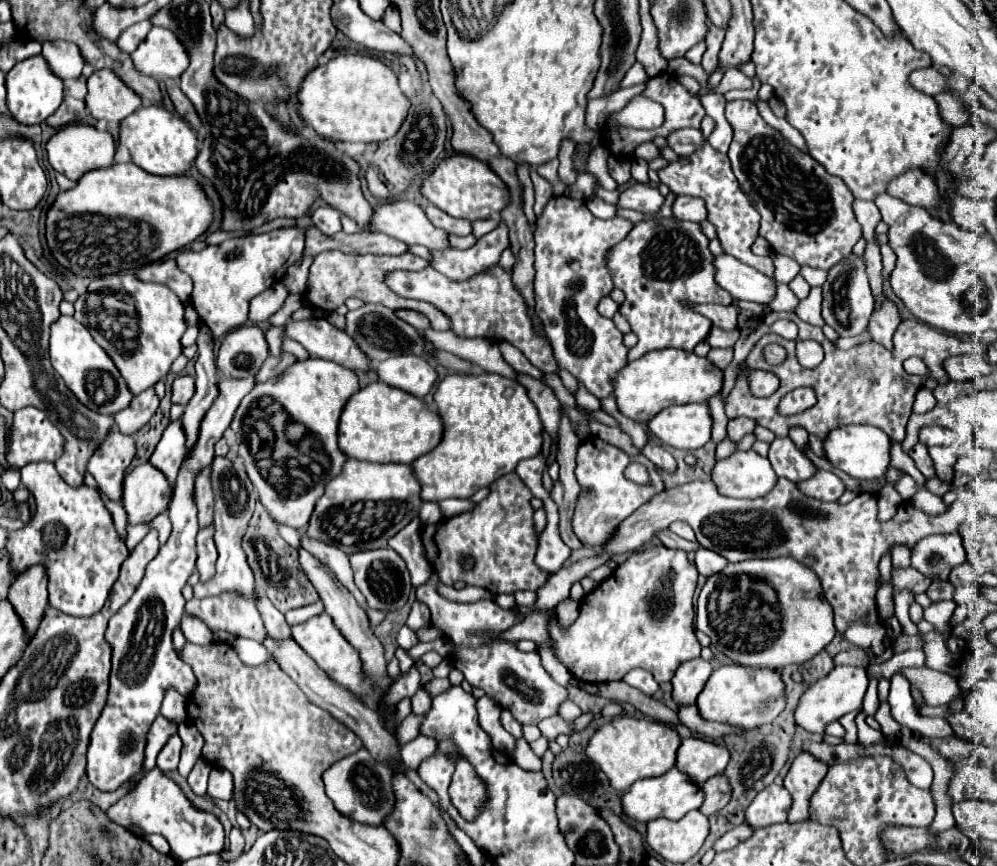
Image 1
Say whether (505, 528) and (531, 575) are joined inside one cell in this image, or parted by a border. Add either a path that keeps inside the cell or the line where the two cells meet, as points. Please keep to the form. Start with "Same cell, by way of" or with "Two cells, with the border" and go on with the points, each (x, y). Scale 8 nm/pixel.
Same cell, by way of (503, 541), (530, 557)

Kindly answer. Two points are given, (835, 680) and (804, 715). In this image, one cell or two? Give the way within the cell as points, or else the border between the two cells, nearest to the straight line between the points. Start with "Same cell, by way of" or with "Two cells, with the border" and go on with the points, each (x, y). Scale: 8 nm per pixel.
Same cell, by way of (824, 707)

